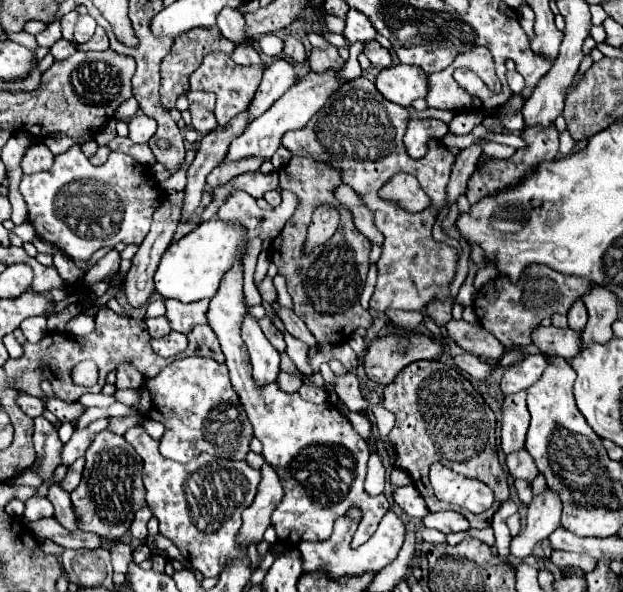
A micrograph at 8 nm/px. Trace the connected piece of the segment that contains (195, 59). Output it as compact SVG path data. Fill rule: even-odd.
M217 27L213 29L191 29L179 37L175 37L175 43L171 47L171 53L161 61L161 105L165 109L173 109L179 95L187 93L189 89L189 75L201 65L203 57L213 51L227 51L235 49L231 41L227 41Z

